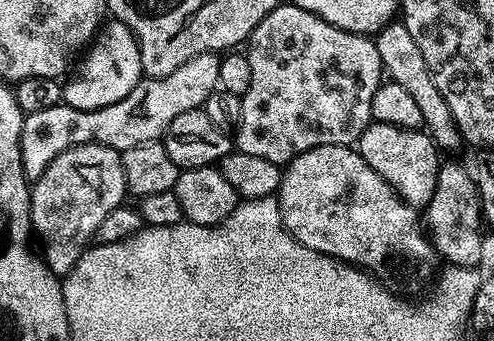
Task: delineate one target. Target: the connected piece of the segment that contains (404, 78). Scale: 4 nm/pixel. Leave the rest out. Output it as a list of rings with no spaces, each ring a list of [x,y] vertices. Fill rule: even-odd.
[[[400,20],[390,22],[383,30],[379,30],[373,35],[376,44],[376,52],[380,52],[380,60],[385,77],[389,81],[400,84],[416,100],[416,105],[420,108],[420,116],[425,133],[434,139],[434,145],[439,151],[454,150],[458,145],[463,145],[464,139],[458,124],[452,114],[452,108],[448,106],[444,96],[440,94],[440,88],[432,80],[428,72],[428,64],[424,64],[424,56],[420,52],[416,40],[412,40],[408,28]]]

